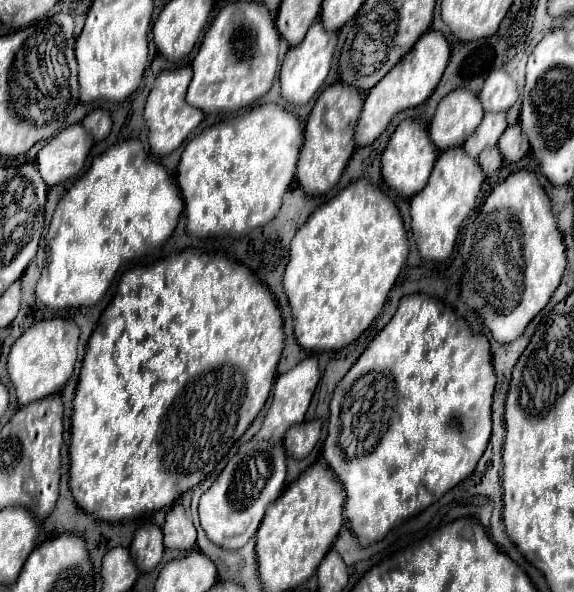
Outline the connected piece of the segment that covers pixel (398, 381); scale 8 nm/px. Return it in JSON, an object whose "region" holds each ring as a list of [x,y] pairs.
{"region":[[[412,294],[412,296],[402,298],[394,318],[388,322],[388,326],[384,330],[380,330],[376,334],[376,338],[368,344],[368,348],[362,352],[362,356],[356,360],[356,364],[338,382],[338,386],[332,394],[332,400],[330,400],[328,438],[324,442],[322,456],[346,490],[346,518],[362,546],[370,546],[370,544],[382,540],[396,524],[426,510],[430,504],[440,500],[448,490],[452,490],[458,482],[462,482],[466,476],[470,476],[474,472],[478,460],[482,458],[482,454],[486,450],[490,434],[492,434],[494,384],[496,384],[496,374],[494,374],[492,356],[490,356],[490,342],[486,336],[472,334],[468,324],[464,322],[464,318],[458,318],[456,312],[438,298],[432,298],[426,294]]]}

